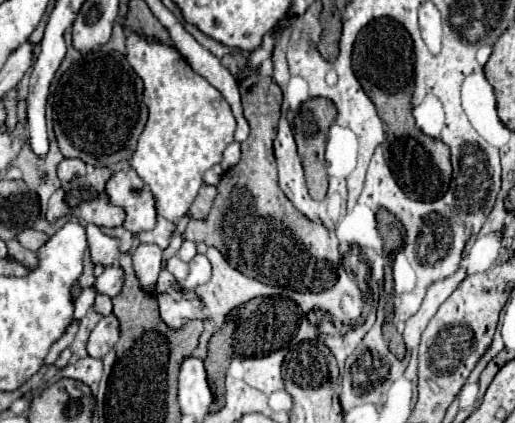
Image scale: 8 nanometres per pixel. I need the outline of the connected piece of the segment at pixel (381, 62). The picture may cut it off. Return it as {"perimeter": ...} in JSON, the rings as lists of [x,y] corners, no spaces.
{"perimeter":[[[383,17],[371,21],[359,35],[353,47],[353,71],[363,91],[375,103],[385,125],[391,149],[391,173],[401,191],[419,201],[435,201],[443,197],[451,181],[449,149],[443,141],[423,135],[411,115],[413,93],[413,41],[401,23]]]}

